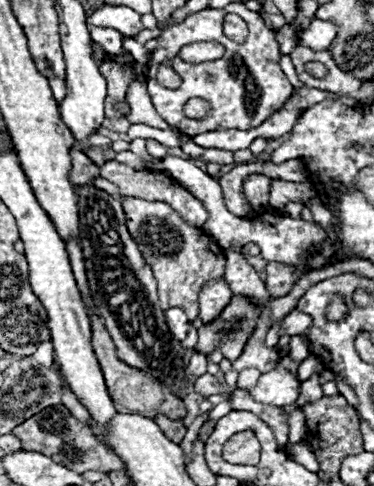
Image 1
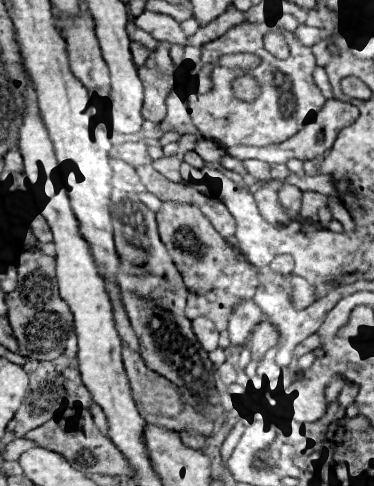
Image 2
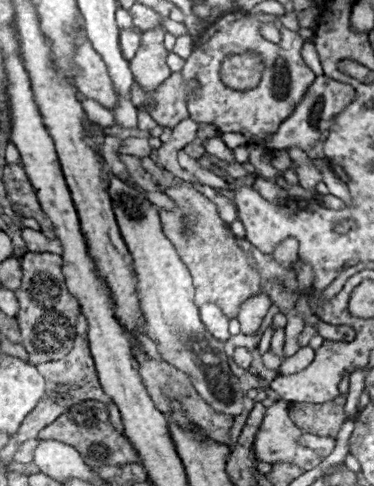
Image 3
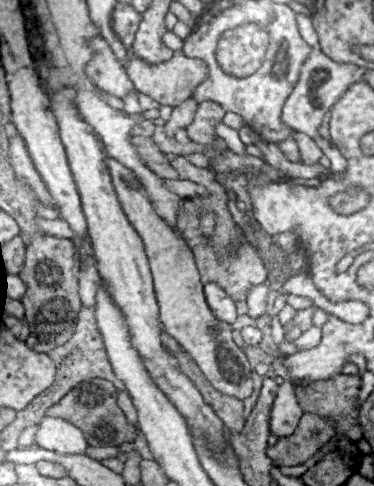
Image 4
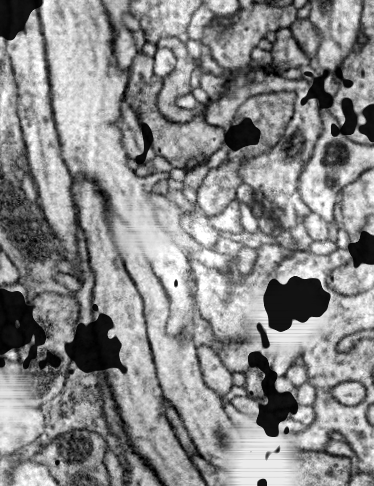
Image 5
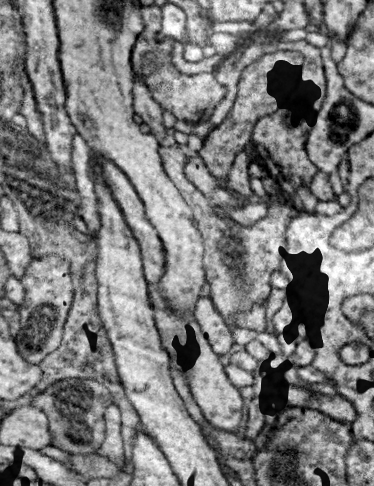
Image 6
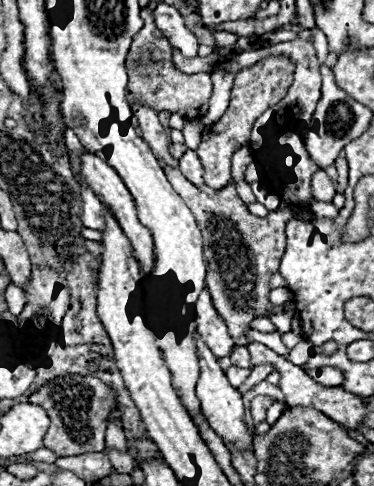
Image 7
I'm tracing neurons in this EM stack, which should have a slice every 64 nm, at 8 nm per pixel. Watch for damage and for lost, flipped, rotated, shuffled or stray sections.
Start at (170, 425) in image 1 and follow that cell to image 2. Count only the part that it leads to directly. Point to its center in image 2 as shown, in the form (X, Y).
(194, 441)

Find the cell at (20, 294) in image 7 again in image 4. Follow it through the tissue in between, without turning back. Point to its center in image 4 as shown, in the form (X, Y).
(15, 288)

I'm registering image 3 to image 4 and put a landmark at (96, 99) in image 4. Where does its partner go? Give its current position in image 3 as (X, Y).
(94, 118)

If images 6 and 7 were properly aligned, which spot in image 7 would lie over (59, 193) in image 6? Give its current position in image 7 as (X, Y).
(56, 195)

